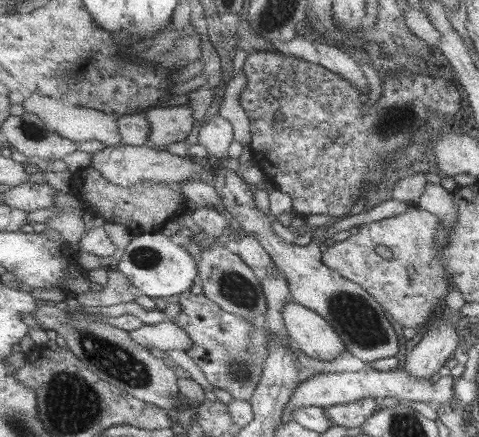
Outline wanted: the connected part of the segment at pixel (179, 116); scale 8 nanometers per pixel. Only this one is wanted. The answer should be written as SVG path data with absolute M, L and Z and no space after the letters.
M181 101L174 107L159 106L149 109L145 114L151 125L149 143L163 151L167 150L163 146L186 142L195 126L193 109Z

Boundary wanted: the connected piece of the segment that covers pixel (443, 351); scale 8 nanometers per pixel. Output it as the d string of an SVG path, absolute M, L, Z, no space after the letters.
M448 319L433 325L419 343L409 346L404 370L417 378L435 376L452 358L459 342L459 332Z

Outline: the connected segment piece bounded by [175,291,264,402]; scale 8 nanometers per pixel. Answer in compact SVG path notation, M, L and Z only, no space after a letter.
M189 291L179 295L177 300L181 306L175 317L177 326L185 330L194 342L186 354L197 364L211 386L227 391L233 398L250 402L264 376L262 366L249 354L252 324L246 318L223 310L204 294L195 295Z

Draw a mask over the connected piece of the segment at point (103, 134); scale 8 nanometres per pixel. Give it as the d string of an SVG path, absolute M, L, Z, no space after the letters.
M26 93L23 103L25 111L33 115L37 115L47 127L53 131L57 131L63 138L67 138L73 143L89 142L91 140L99 141L107 147L123 145L121 133L119 133L119 125L117 125L118 117L115 114L105 114L100 110L78 107L71 104L63 104L55 98L49 96L41 96L37 93Z

